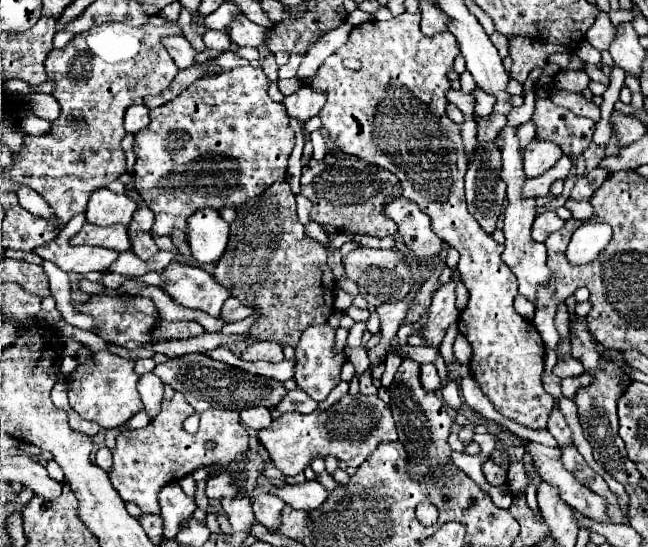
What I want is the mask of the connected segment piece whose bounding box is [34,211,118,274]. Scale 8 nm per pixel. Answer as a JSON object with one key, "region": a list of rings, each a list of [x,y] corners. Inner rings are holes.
{"region":[[[85,211],[74,216],[56,240],[52,240],[44,246],[38,246],[34,252],[44,260],[54,262],[64,272],[80,272],[80,274],[106,272],[110,268],[110,264],[118,258],[118,252],[112,252],[112,258],[84,258],[86,252],[80,250],[82,246],[70,246],[72,231],[81,230],[86,221]]]}

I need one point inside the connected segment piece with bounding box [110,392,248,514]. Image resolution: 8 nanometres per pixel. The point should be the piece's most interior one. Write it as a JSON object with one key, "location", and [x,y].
{"location":[145,460]}

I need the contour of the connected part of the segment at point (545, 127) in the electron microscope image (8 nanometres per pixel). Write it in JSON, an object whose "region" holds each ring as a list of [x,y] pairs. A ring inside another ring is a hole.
{"region":[[[536,96],[532,122],[536,126],[536,140],[550,140],[568,156],[580,156],[592,142],[594,122],[552,104],[550,98]]]}

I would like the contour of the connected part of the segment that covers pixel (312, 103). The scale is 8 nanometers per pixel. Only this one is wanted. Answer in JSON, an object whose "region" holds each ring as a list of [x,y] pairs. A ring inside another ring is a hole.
{"region":[[[302,86],[298,92],[286,96],[282,100],[282,106],[286,108],[286,114],[300,120],[300,122],[306,122],[314,116],[318,116],[320,108],[324,106],[324,96],[320,96],[318,92],[312,92],[312,88],[308,86]]]}

